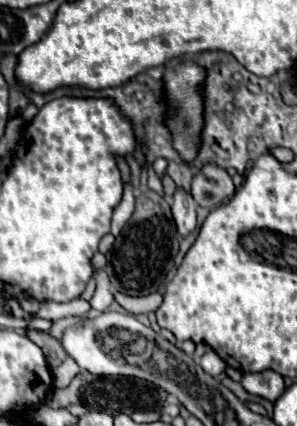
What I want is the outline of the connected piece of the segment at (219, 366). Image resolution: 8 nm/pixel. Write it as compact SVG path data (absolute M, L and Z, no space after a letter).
M210 350L210 352L206 352L206 354L202 356L200 366L202 366L202 370L204 370L206 374L210 374L210 376L218 376L218 374L222 374L224 368L226 368L226 364L220 360L220 356L216 356L214 350Z

